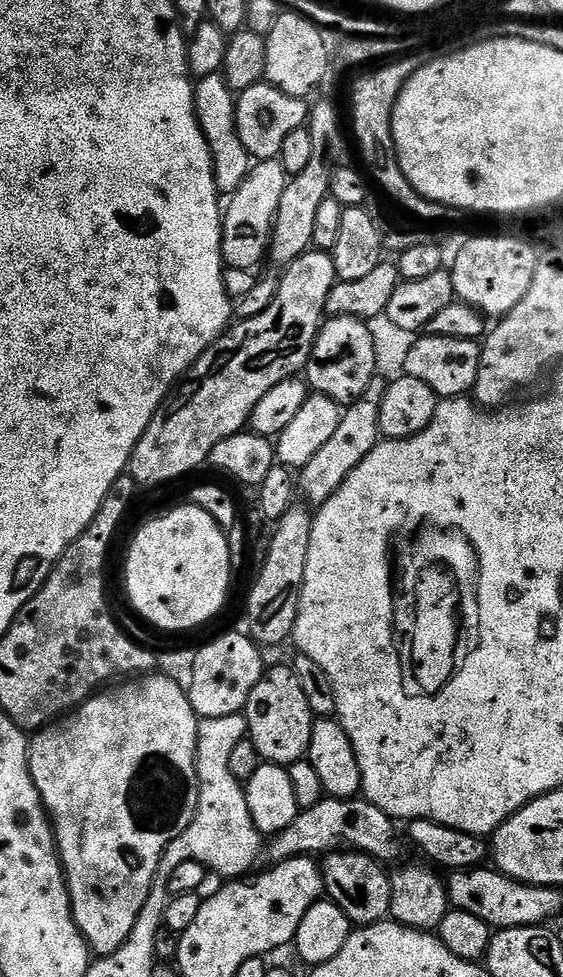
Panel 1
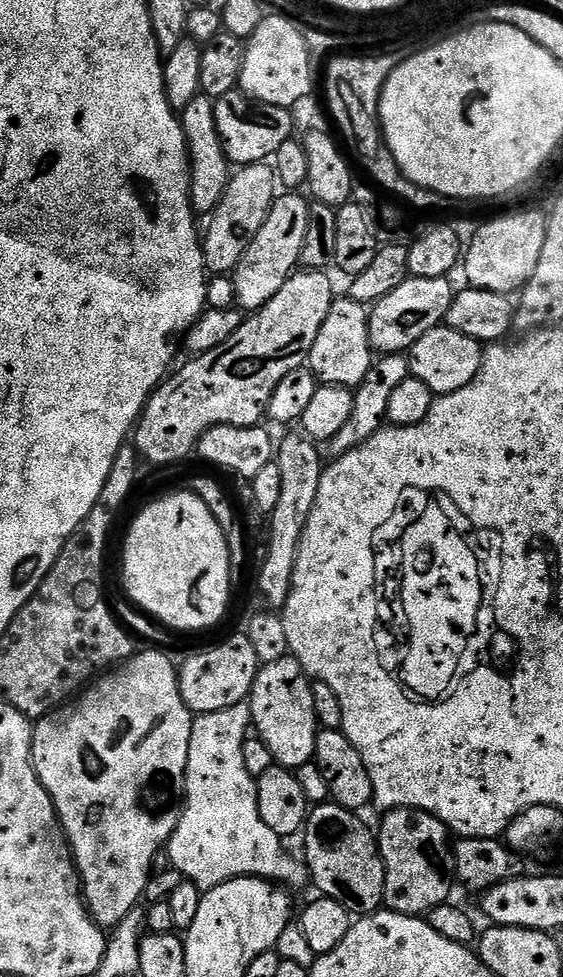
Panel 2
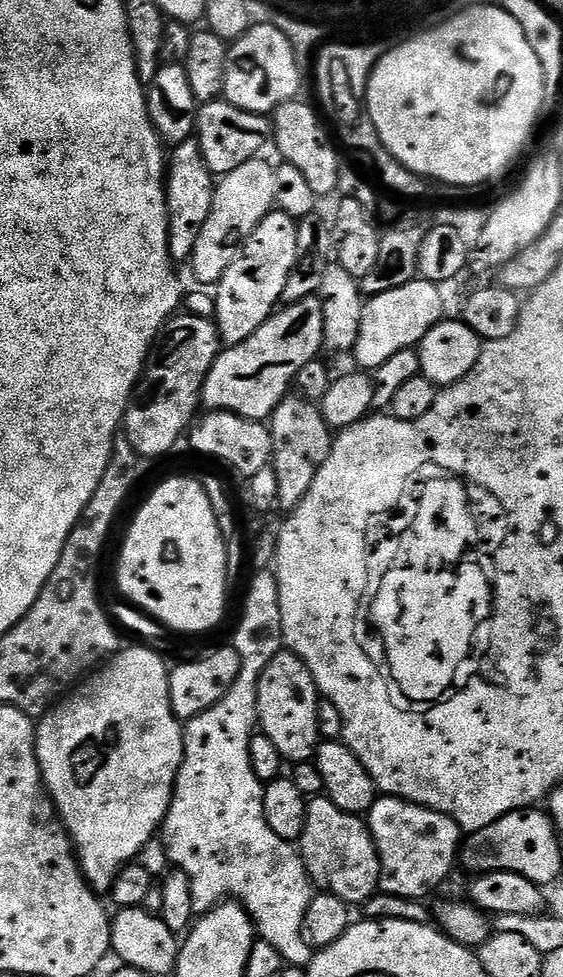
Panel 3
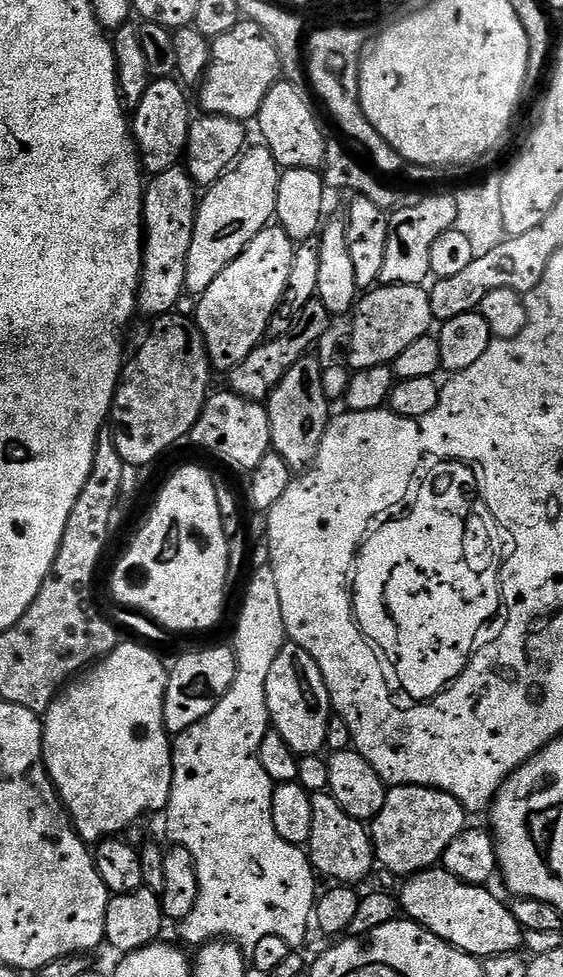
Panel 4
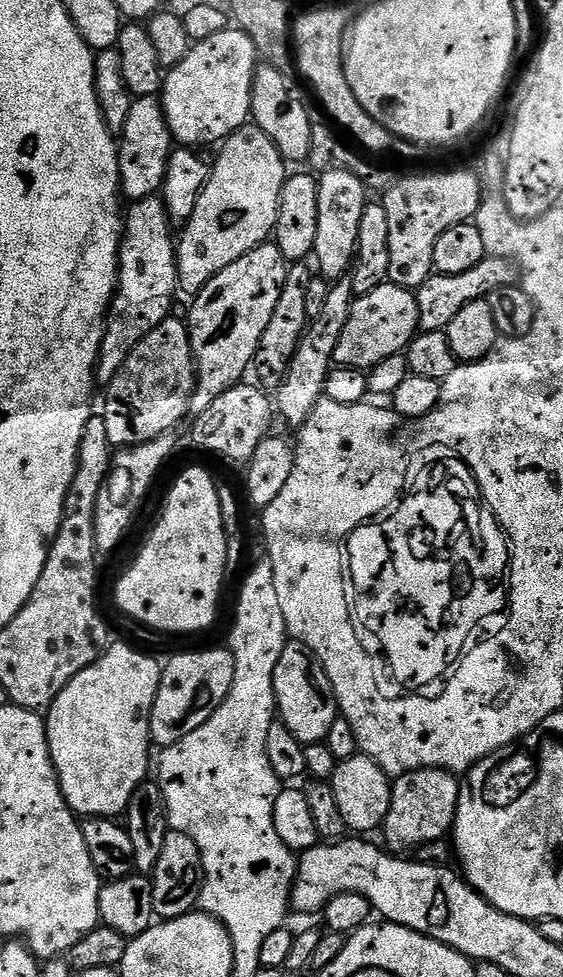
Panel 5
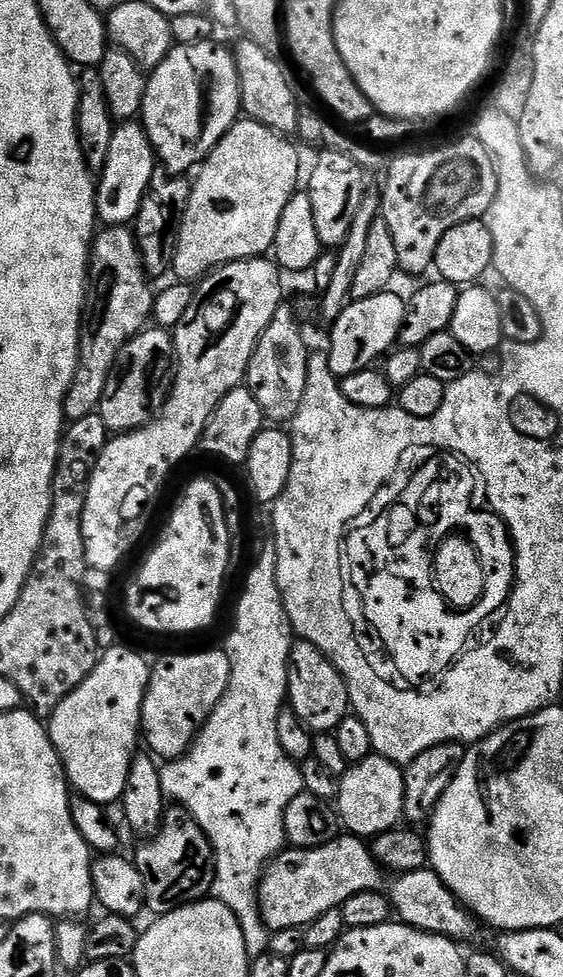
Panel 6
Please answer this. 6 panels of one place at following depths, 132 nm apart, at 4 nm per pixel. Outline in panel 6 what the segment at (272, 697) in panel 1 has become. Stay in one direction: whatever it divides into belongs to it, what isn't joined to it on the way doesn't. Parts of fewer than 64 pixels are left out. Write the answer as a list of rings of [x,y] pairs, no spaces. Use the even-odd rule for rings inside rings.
[[[297,639],[293,643],[292,653],[288,659],[287,703],[313,734],[335,733],[338,722],[342,722],[342,718],[350,714],[348,683],[342,678],[340,671],[329,662],[326,654],[318,650],[318,646],[302,639]]]

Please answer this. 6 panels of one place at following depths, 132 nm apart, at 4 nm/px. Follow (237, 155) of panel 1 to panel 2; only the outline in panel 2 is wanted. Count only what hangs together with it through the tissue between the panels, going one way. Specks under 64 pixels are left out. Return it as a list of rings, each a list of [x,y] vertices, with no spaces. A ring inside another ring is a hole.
[[[203,94],[188,103],[184,111],[179,113],[180,125],[184,128],[188,143],[188,158],[190,161],[190,202],[192,211],[201,217],[211,217],[228,189],[234,175],[233,165],[228,159],[226,150],[222,146],[222,138],[218,134],[218,121],[215,117],[216,106],[213,97]]]

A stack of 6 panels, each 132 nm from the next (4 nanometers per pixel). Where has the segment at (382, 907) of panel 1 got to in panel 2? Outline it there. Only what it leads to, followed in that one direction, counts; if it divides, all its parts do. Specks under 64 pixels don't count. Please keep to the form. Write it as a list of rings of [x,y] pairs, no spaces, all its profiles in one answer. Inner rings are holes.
[[[335,802],[315,805],[304,827],[306,868],[323,897],[338,901],[350,914],[372,915],[384,901],[385,866],[376,849],[372,833],[355,817],[351,809]]]

